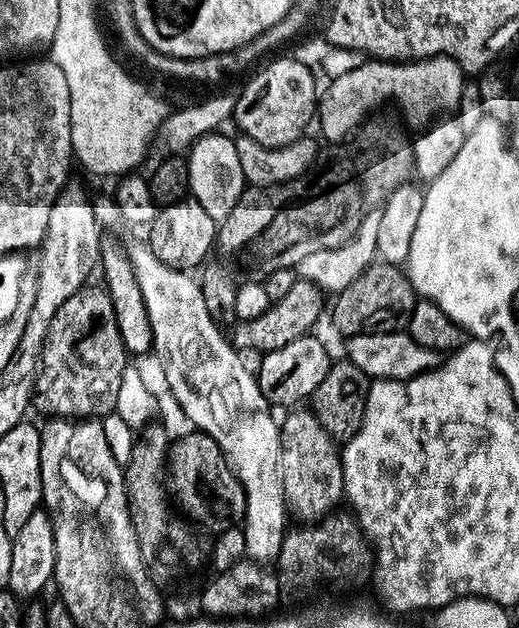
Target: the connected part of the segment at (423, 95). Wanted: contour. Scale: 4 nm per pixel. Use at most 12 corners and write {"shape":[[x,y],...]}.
{"shape":[[445,55],[362,61],[319,99],[348,139],[384,99],[424,129],[458,110],[466,72]]}

